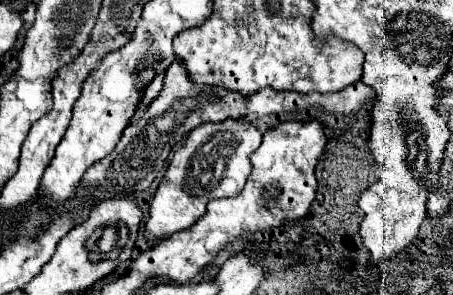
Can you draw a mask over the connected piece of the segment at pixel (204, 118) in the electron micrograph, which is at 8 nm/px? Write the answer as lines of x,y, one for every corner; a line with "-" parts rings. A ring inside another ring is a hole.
175,60
163,78
163,88
159,96
149,104
145,114
133,126
125,128
115,150
105,158
97,160
85,172
81,182
85,190
99,188
109,196
131,196
135,192
143,192
143,186
151,186
151,182
157,178
159,170
163,168
171,152
171,146
179,144
187,132
191,132
197,124
203,122
221,122
229,116
247,116
251,112
255,112
257,116
267,116
267,114
309,108
309,106
321,106
327,112
351,114
357,112
361,106
373,106
373,104
375,104
375,92
363,82
355,82
345,90
333,94
317,94
317,92
299,94
299,92
277,92
273,88
265,88
253,94
249,100
245,100
241,94
229,92
225,88
189,82
189,78
185,76
185,68
181,68
181,62

